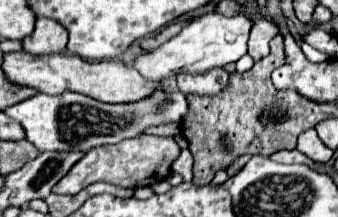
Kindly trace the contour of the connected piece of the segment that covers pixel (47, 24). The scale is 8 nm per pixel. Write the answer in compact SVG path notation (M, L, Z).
M36 17L36 27L32 35L28 35L22 45L24 51L32 55L44 55L44 53L62 53L66 51L68 43L68 31L50 17Z

